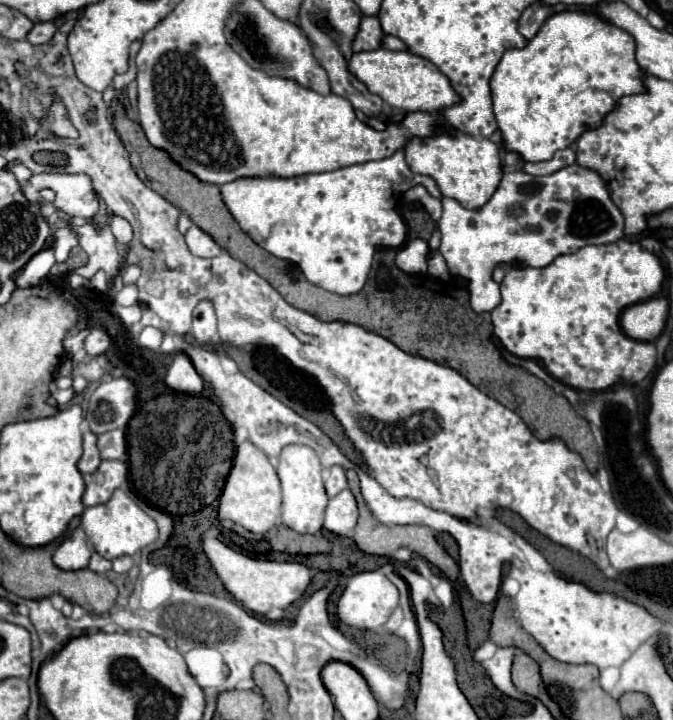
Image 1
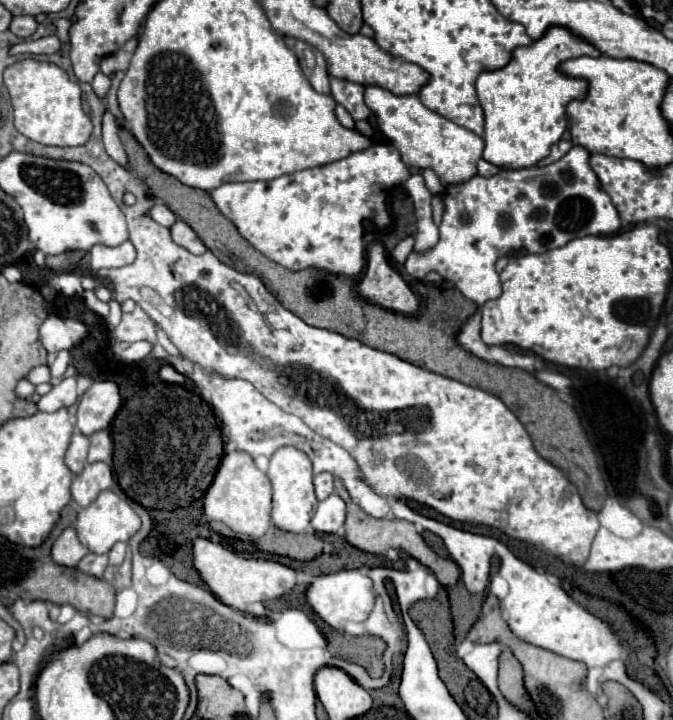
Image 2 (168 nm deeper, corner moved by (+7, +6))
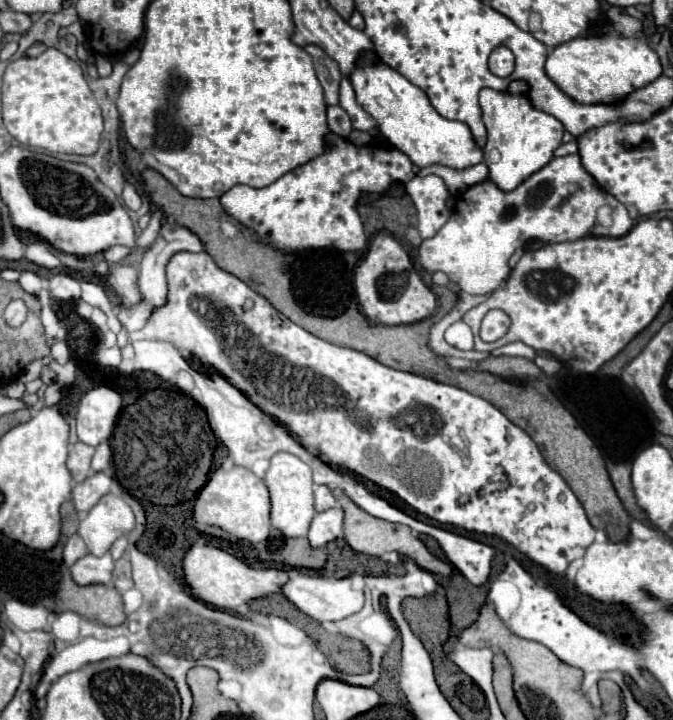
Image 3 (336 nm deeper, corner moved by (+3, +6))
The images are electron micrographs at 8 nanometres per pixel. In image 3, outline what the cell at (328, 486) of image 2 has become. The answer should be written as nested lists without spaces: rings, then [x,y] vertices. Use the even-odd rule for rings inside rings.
[[[325,485],[315,487],[315,511],[327,511],[337,505],[337,499],[333,497],[331,489]]]

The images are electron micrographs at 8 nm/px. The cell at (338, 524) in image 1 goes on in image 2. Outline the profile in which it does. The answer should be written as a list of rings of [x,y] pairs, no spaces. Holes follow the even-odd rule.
[[[333,493],[319,501],[317,511],[311,519],[311,527],[319,533],[339,533],[345,523],[345,501]]]

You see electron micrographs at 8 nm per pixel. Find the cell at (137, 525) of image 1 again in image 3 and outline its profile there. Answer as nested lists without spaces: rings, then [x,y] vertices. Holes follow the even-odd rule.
[[[105,495],[79,523],[79,535],[85,541],[89,553],[103,555],[109,551],[115,539],[129,533],[135,527],[135,515],[131,507],[117,495]]]

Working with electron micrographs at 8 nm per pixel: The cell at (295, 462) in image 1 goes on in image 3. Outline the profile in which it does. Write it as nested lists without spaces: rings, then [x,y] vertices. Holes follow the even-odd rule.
[[[277,453],[271,457],[271,465],[265,473],[265,485],[271,497],[271,525],[285,537],[305,537],[315,515],[315,483],[313,469],[291,453]]]

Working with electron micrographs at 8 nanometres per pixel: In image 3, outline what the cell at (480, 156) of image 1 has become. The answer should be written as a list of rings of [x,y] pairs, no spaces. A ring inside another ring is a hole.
[[[365,51],[362,56],[361,63],[349,75],[349,81],[353,85],[357,103],[377,121],[379,131],[393,147],[409,155],[417,167],[441,163],[453,169],[467,169],[483,161],[483,151],[475,145],[473,135],[465,123],[441,117],[425,91],[409,83],[387,63],[379,61],[373,51]]]

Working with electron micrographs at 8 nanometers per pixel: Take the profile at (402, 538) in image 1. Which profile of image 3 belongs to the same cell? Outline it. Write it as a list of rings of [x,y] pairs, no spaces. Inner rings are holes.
[[[333,489],[333,495],[335,495],[335,499],[339,501],[339,505],[341,505],[343,511],[345,511],[343,529],[345,529],[345,541],[349,543],[351,549],[355,549],[355,551],[359,551],[359,553],[365,553],[365,555],[373,555],[373,557],[379,557],[379,555],[383,555],[383,553],[387,553],[387,551],[397,551],[399,555],[407,555],[407,557],[415,559],[415,563],[417,563],[421,569],[425,569],[425,571],[429,571],[429,573],[433,573],[433,575],[441,575],[441,577],[449,577],[449,575],[451,575],[451,565],[445,563],[445,561],[441,561],[441,559],[437,559],[437,557],[433,557],[433,555],[427,551],[427,547],[425,547],[417,537],[413,537],[413,533],[411,533],[409,527],[397,525],[397,523],[389,523],[389,521],[383,521],[383,519],[377,519],[377,517],[365,513],[361,507],[357,507],[357,505],[355,505],[343,491],[339,491],[339,489]]]

